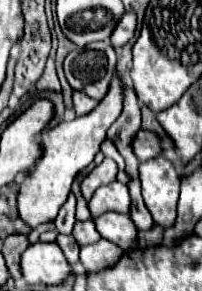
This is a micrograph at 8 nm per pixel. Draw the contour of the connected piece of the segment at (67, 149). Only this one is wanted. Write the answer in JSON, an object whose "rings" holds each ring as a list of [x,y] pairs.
{"rings":[[[114,78],[106,98],[90,114],[78,116],[70,122],[64,120],[52,130],[42,134],[42,140],[40,140],[42,158],[36,164],[36,168],[30,172],[30,176],[22,180],[18,190],[18,212],[20,212],[20,218],[30,228],[54,222],[58,208],[66,202],[70,194],[70,186],[76,174],[84,170],[88,164],[92,164],[94,154],[100,150],[100,144],[106,138],[106,130],[116,122],[120,112],[122,112],[122,80]]]}

